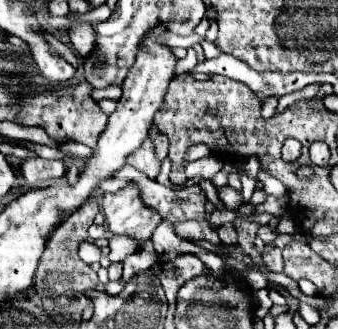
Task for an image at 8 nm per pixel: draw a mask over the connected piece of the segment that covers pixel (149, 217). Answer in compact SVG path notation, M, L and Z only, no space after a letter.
M127 184L127 188L115 194L103 194L103 214L107 218L107 226L113 234L133 236L137 240L137 250L141 242L151 240L153 230L159 226L161 216L147 208L139 198L137 184Z

